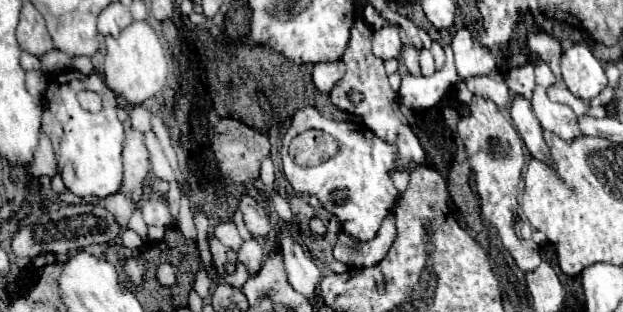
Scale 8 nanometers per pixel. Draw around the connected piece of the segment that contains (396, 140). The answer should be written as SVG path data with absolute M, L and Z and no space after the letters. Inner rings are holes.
M356 19L354 25L352 25L350 41L348 41L348 47L346 47L346 51L342 55L342 61L346 63L346 75L334 85L334 89L330 91L330 97L332 97L332 103L336 107L340 107L346 113L360 115L364 119L366 127L370 127L380 139L386 139L386 143L396 145L398 157L394 161L394 167L392 167L392 175L390 177L392 177L394 187L400 193L404 193L406 191L406 183L410 179L410 163L428 163L428 161L426 161L424 149L420 147L416 135L412 133L412 129L408 125L406 115L400 109L396 91L388 83L388 75L384 71L384 61L378 59L378 57L374 57L368 51L368 43L372 40L373 33L363 22L362 19ZM352 91L362 93L362 101L360 103L350 101L350 93Z

